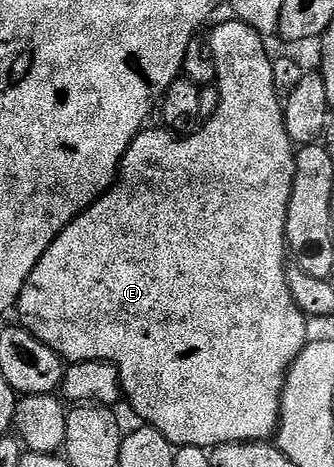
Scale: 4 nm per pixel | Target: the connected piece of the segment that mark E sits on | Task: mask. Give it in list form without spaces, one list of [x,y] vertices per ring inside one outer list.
[[[228,18],[223,24],[218,24],[211,30],[208,47],[212,55],[216,58],[216,74],[218,75],[216,85],[220,96],[219,108],[216,109],[215,113],[199,127],[197,132],[193,132],[191,136],[177,135],[162,126],[157,126],[158,128],[150,126],[139,132],[138,137],[128,146],[122,163],[118,166],[118,179],[114,187],[109,188],[91,208],[81,212],[81,214],[55,238],[52,242],[52,246],[48,246],[44,258],[40,258],[40,262],[36,262],[32,274],[28,274],[28,282],[24,286],[24,290],[20,294],[16,305],[16,313],[18,312],[19,318],[22,319],[19,320],[21,327],[28,329],[36,338],[40,338],[40,342],[52,346],[52,350],[59,352],[63,360],[67,362],[104,360],[107,364],[114,365],[118,370],[118,378],[122,382],[122,391],[125,399],[127,401],[130,399],[130,404],[134,407],[135,414],[142,419],[139,421],[153,426],[156,430],[160,430],[160,434],[164,434],[164,438],[168,438],[168,442],[172,442],[178,448],[183,448],[191,444],[197,448],[213,450],[219,448],[221,444],[253,444],[255,442],[269,441],[278,431],[278,417],[282,410],[282,388],[286,384],[286,373],[289,372],[291,366],[294,364],[294,359],[301,354],[302,349],[305,348],[308,343],[308,335],[306,336],[308,317],[298,308],[296,302],[293,300],[293,296],[289,290],[289,283],[286,280],[286,270],[288,267],[286,219],[288,218],[288,202],[292,198],[292,182],[296,174],[296,162],[294,161],[296,145],[290,140],[288,132],[285,129],[283,101],[280,99],[276,86],[272,82],[272,66],[274,62],[270,60],[268,54],[264,52],[264,42],[262,39],[263,36],[254,30],[252,26],[246,25],[244,21],[235,18]]]

